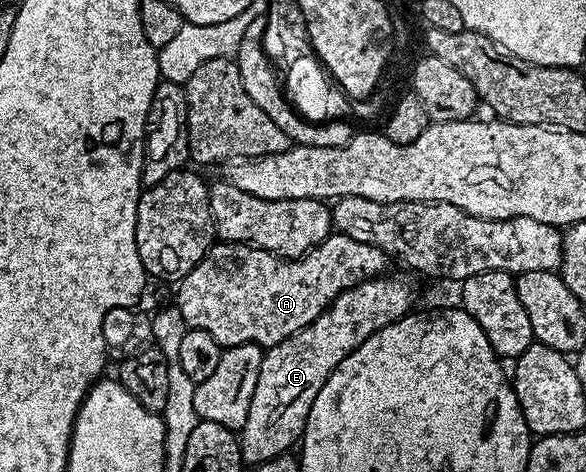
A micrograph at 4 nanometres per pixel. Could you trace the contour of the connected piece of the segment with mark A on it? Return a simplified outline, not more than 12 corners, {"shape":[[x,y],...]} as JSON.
{"shape":[[332,233],[300,259],[219,241],[179,280],[188,328],[266,349],[388,270]]}

